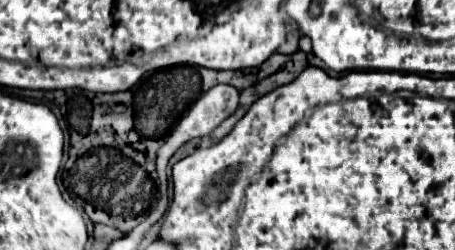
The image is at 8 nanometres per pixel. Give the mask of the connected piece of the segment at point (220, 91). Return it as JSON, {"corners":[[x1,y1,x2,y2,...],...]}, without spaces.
{"corners":[[219,84,219,86,213,86,209,92,205,92,193,106,191,110,181,118,181,122,173,128,173,132,169,134,169,138,165,140,165,144,159,148,157,152,157,174,159,174,159,180,161,182,167,182,165,178,165,168,167,168,167,162,169,158,177,152,177,148,193,138,199,138,199,136,207,136,213,128,217,128,225,118,229,118,235,108,239,104,239,90,233,88,233,86,227,86,227,84]]}

